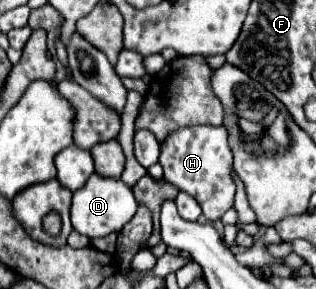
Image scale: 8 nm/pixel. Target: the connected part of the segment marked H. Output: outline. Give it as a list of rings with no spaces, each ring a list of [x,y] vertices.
[[[186,126],[170,132],[160,142],[160,160],[164,168],[164,180],[184,190],[202,206],[202,214],[208,220],[218,220],[234,206],[234,180],[232,180],[232,152],[226,142],[224,126]]]

